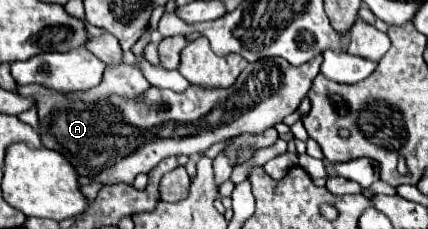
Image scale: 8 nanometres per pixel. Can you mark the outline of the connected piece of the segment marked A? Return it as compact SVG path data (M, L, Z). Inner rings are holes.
M322 54L302 66L290 66L282 58L258 60L246 64L230 88L188 86L178 94L152 86L146 90L146 106L142 106L140 100L120 96L84 104L34 84L18 86L18 92L38 100L38 134L44 148L66 156L74 170L92 182L104 186L118 182L132 184L138 174L148 174L168 156L202 154L216 142L246 132L262 132L282 122L282 118L292 114L306 98L312 80L320 72L320 64ZM158 104L166 104L166 110L160 110Z

